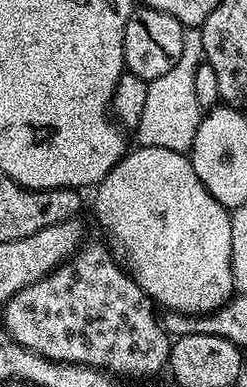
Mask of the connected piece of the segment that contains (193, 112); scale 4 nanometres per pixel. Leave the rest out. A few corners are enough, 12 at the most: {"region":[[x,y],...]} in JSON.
{"region":[[201,30],[180,61],[147,82],[141,146],[189,152],[204,106]]}

